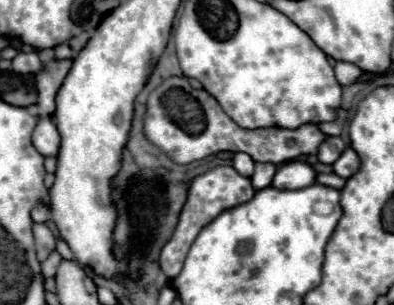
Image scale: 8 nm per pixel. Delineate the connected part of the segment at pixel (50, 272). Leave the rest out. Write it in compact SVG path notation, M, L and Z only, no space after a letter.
M53 252L43 264L41 264L41 268L43 268L43 276L45 278L51 278L51 276L55 276L55 270L57 270L57 266L59 266L59 254L57 252Z

